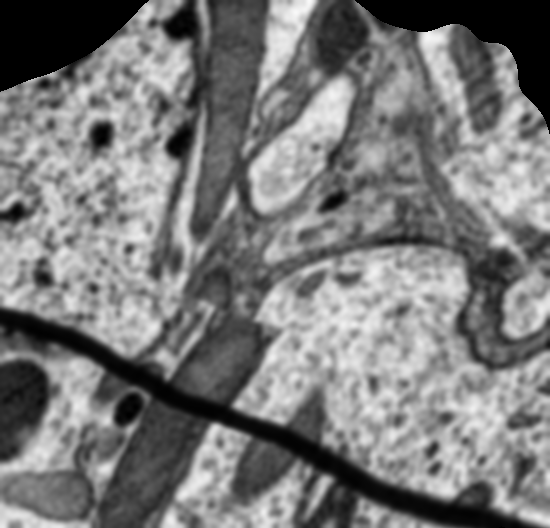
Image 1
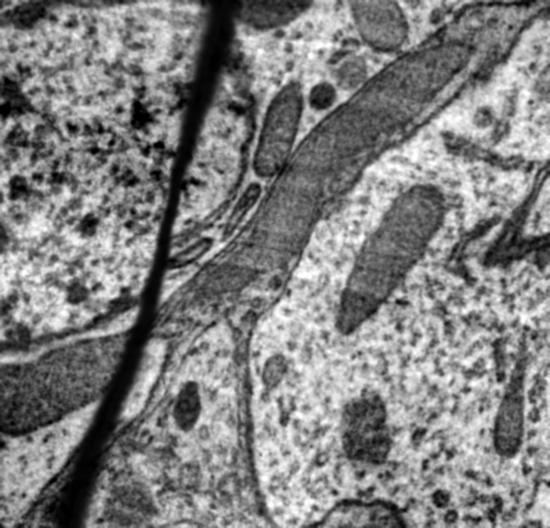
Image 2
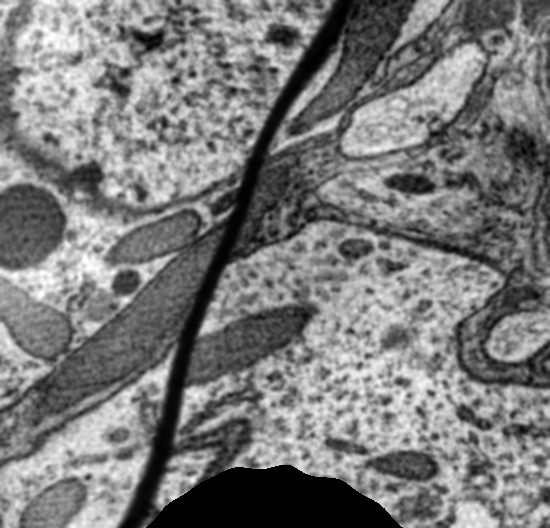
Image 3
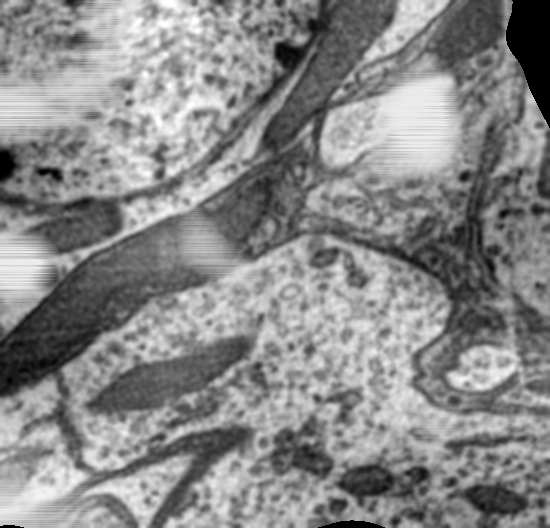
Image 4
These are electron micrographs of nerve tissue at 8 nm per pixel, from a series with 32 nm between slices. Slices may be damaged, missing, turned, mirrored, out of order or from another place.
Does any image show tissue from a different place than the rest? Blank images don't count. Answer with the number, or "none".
none

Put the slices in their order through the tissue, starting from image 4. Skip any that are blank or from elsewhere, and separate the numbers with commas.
4, 1, 3, 2

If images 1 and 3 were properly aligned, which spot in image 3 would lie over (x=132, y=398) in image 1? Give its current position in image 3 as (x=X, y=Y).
(x=131, y=276)

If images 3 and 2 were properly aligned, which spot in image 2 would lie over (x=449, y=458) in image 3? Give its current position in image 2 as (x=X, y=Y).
(x=493, y=476)

